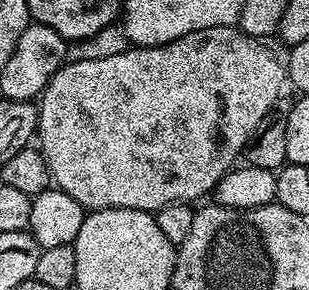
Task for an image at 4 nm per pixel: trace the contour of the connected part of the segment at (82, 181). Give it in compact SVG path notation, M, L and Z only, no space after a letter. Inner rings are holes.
M237 25L207 27L203 31L191 31L166 45L155 47L130 47L119 55L107 59L83 59L69 61L50 77L47 87L41 92L37 111L36 144L49 168L52 184L62 189L71 199L75 199L87 211L98 209L138 209L144 213L153 213L165 205L176 201L196 202L196 197L212 194L213 188L223 180L225 174L238 164L243 150L253 136L253 129L268 113L274 112L277 96L281 93L281 84L287 81L282 58L277 58L268 49L264 40L249 37Z

